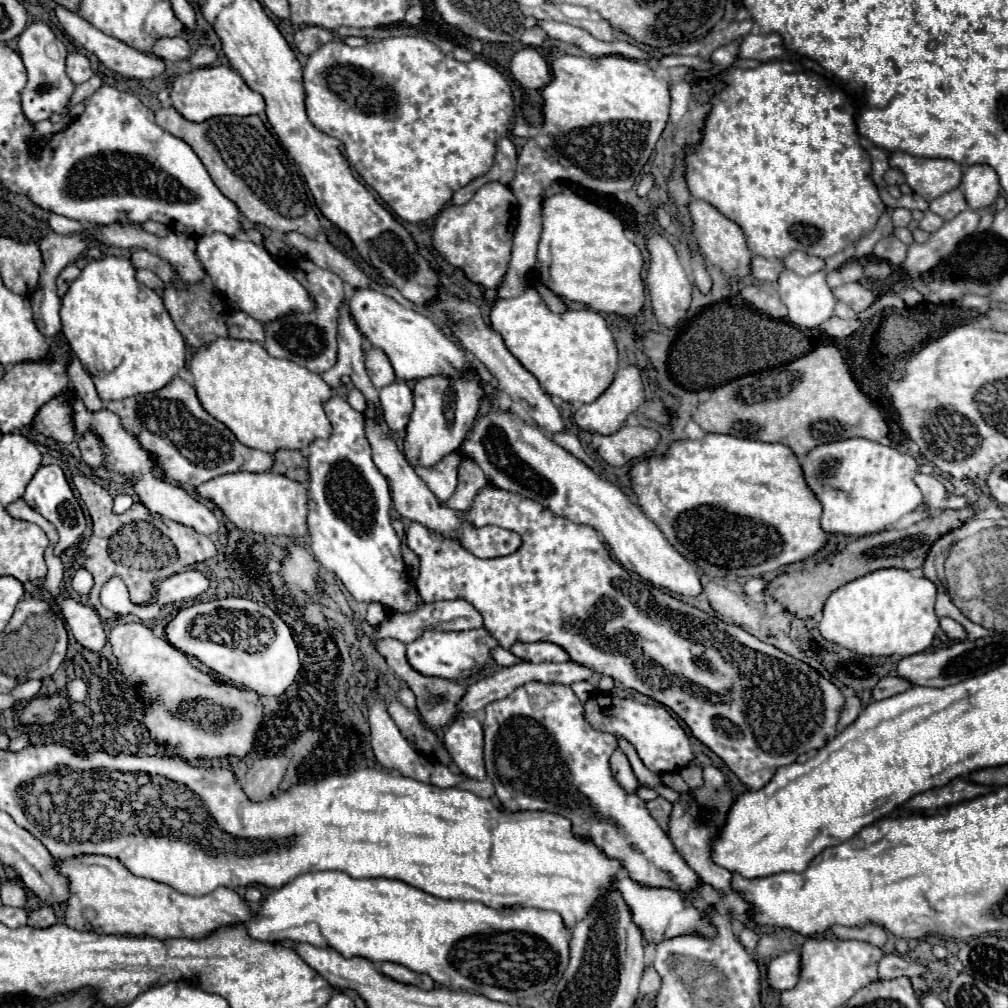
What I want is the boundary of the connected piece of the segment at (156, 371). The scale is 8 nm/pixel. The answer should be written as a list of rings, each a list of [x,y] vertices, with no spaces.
[[[106,256],[84,266],[62,296],[64,336],[90,372],[100,398],[124,400],[138,392],[156,392],[186,364],[186,344],[168,316],[162,298],[136,280],[130,258]]]

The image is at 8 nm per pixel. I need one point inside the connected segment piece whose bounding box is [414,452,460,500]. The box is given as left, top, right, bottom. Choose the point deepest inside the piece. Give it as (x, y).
(441, 478)

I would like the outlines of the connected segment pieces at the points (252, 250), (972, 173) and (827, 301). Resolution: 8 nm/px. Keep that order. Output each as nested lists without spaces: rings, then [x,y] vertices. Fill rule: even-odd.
[[[214,232],[196,240],[196,254],[216,290],[236,302],[242,312],[250,314],[258,322],[276,320],[288,312],[310,312],[314,306],[308,290],[290,272],[286,272],[264,246]]]
[[[988,164],[968,166],[962,174],[960,186],[962,186],[962,192],[964,192],[968,206],[974,210],[984,210],[1000,194],[998,174]]]
[[[784,270],[778,276],[778,292],[788,306],[788,318],[802,328],[820,328],[824,320],[834,316],[836,298],[826,284],[826,270],[810,276]]]

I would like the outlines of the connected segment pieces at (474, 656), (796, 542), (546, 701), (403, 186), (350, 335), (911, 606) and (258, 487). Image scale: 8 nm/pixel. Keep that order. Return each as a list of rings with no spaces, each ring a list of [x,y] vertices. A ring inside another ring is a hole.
[[[484,628],[468,630],[468,632],[436,632],[426,630],[420,638],[406,646],[406,660],[408,664],[424,674],[424,676],[438,676],[448,680],[458,680],[460,676],[468,676],[484,666],[484,660],[490,658],[490,648],[498,646]]]
[[[706,434],[700,440],[674,440],[662,456],[648,456],[636,462],[628,476],[642,512],[704,574],[756,578],[804,560],[826,544],[826,532],[820,528],[820,502],[804,488],[800,464],[784,444],[766,444],[724,434]]]
[[[526,682],[522,686],[518,686],[510,696],[496,700],[492,704],[488,704],[484,708],[486,718],[482,722],[484,726],[484,762],[486,762],[486,772],[488,778],[492,778],[494,788],[496,788],[496,796],[500,798],[502,806],[518,812],[518,810],[548,810],[548,812],[560,812],[560,816],[568,816],[568,820],[572,820],[572,830],[576,832],[576,836],[592,836],[592,840],[596,840],[596,844],[600,844],[600,848],[604,848],[604,852],[608,852],[608,856],[624,856],[624,864],[628,864],[628,872],[632,872],[632,876],[636,876],[636,880],[640,880],[640,884],[656,884],[662,888],[676,888],[682,892],[692,892],[696,888],[696,884],[700,882],[700,878],[696,876],[696,872],[692,872],[692,868],[688,868],[688,864],[684,864],[684,858],[672,848],[672,840],[668,840],[668,834],[658,826],[658,822],[650,816],[646,802],[638,798],[636,792],[626,792],[614,778],[612,770],[610,770],[610,756],[612,752],[618,748],[616,736],[594,730],[586,718],[584,718],[584,704],[576,698],[576,694],[572,692],[570,686],[564,684],[542,684],[542,682]]]
[[[422,36],[370,40],[360,48],[350,48],[334,38],[308,56],[302,74],[308,120],[344,144],[350,166],[408,222],[426,222],[438,216],[452,202],[456,190],[488,172],[496,140],[506,136],[514,108],[512,92],[496,68],[484,60],[458,62]]]
[[[342,304],[340,308],[340,326],[338,326],[338,362],[334,368],[322,374],[322,380],[332,388],[338,390],[342,386],[342,376],[348,374],[354,386],[366,398],[366,416],[376,420],[382,416],[378,388],[370,382],[366,368],[364,368],[364,338],[356,324],[352,324],[352,316],[348,316],[348,306]]]
[[[888,568],[852,580],[830,594],[820,620],[820,634],[862,656],[910,656],[926,650],[938,630],[934,614],[936,586],[908,570]]]
[[[230,472],[216,476],[204,484],[198,486],[198,494],[206,500],[212,500],[224,516],[240,530],[244,532],[256,532],[264,536],[306,536],[306,514],[308,514],[308,502],[306,502],[306,486],[296,484],[294,480],[288,480],[286,476],[276,476],[272,472]]]

